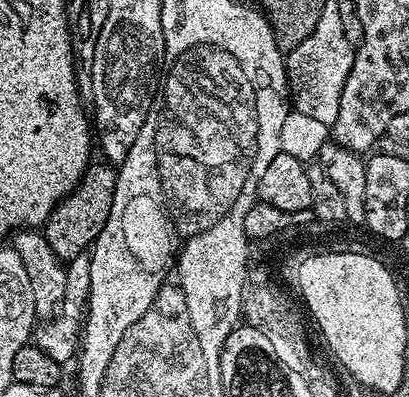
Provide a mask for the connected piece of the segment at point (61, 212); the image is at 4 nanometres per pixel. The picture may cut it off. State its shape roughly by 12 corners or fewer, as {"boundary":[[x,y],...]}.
{"boundary":[[89,166],[42,230],[61,261],[85,254],[110,217],[115,166]]}

